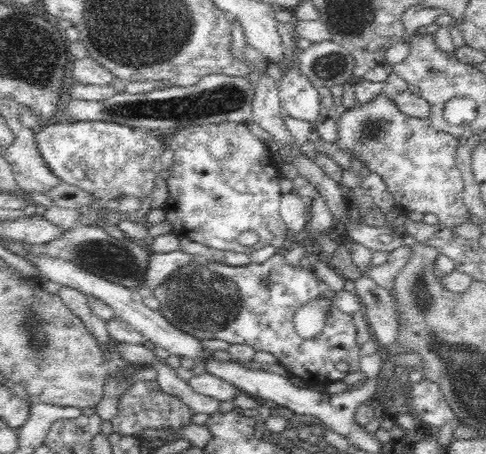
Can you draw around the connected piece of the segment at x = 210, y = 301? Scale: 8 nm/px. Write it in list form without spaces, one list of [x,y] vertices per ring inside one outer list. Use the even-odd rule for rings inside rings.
[[[278,251],[277,253],[270,256],[264,263],[247,263],[243,266],[231,266],[223,263],[212,263],[211,261],[196,261],[191,262],[191,264],[185,264],[179,270],[175,270],[172,272],[167,280],[158,286],[153,294],[157,300],[160,302],[160,307],[158,310],[160,313],[172,324],[175,325],[179,330],[185,331],[187,334],[194,336],[199,340],[213,340],[213,338],[217,338],[217,340],[223,340],[223,342],[228,342],[229,344],[246,344],[249,347],[255,349],[255,353],[257,352],[267,352],[269,354],[273,354],[273,356],[277,359],[278,364],[283,368],[289,371],[290,375],[293,377],[297,377],[301,379],[304,383],[306,383],[306,387],[310,386],[325,386],[330,383],[340,382],[345,379],[347,374],[353,374],[353,372],[360,372],[360,362],[359,362],[359,350],[360,346],[357,345],[356,337],[356,329],[355,325],[351,321],[352,315],[347,314],[346,312],[341,312],[339,307],[335,305],[331,306],[327,316],[326,316],[326,325],[324,326],[324,330],[319,337],[315,337],[314,339],[304,339],[297,334],[296,328],[294,327],[294,316],[305,306],[309,304],[311,300],[321,300],[321,298],[333,298],[335,296],[335,291],[332,291],[329,285],[326,285],[315,275],[315,272],[312,268],[303,267],[303,266],[292,266],[285,261],[284,252]]]

